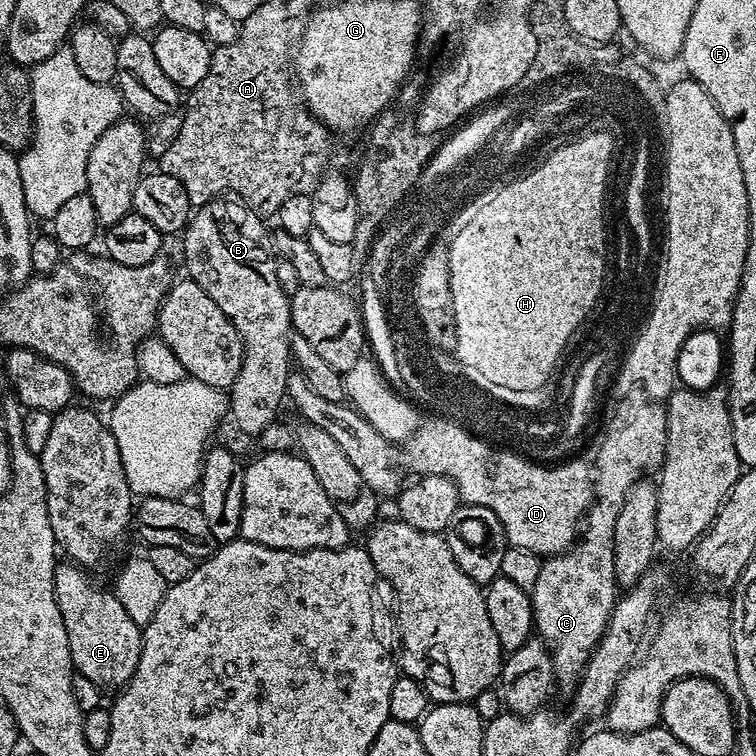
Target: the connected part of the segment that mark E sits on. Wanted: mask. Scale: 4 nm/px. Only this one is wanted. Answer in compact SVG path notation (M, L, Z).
M72 562L57 563L54 582L56 583L56 601L66 626L66 638L72 655L72 667L101 690L108 688L123 689L132 679L138 666L144 634L141 625L126 614L122 602L118 602L115 591L103 592L100 588L91 588L87 580L80 576L81 569Z

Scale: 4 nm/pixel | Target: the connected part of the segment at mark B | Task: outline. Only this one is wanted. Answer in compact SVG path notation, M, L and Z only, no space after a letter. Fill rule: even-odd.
M217 198L199 205L182 232L187 275L218 302L218 310L230 318L244 343L242 370L238 370L238 378L230 389L230 420L236 423L238 431L252 438L259 437L277 419L276 411L280 403L285 403L287 380L294 368L292 353L288 351L288 337L294 331L290 296L278 286L277 257L264 245L264 224L260 220L261 213L247 203L236 198Z

